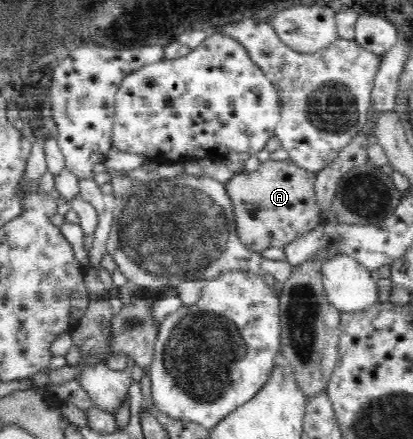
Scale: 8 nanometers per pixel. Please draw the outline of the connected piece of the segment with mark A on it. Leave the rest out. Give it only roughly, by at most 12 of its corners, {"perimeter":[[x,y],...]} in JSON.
{"perimeter":[[260,163],[227,183],[247,249],[318,227],[316,173]]}

